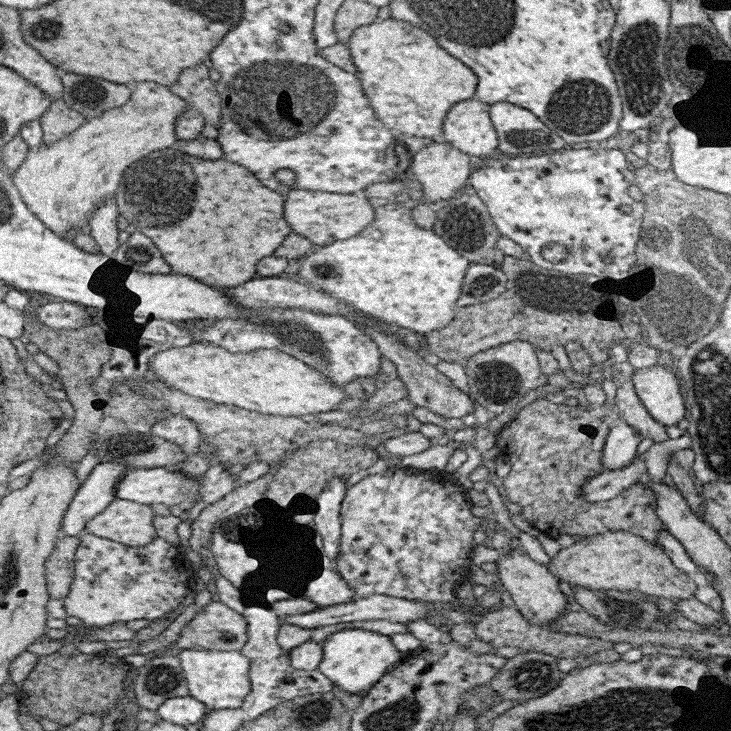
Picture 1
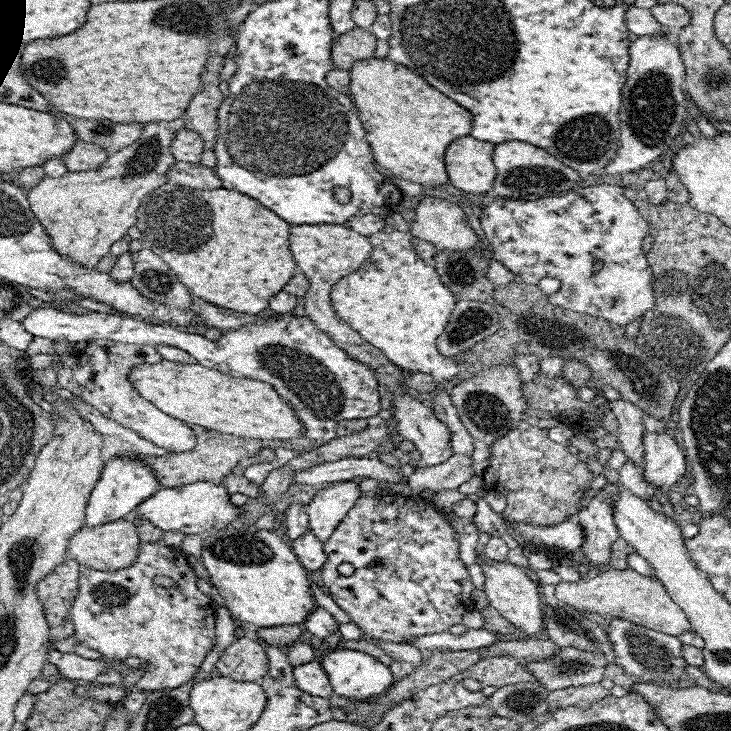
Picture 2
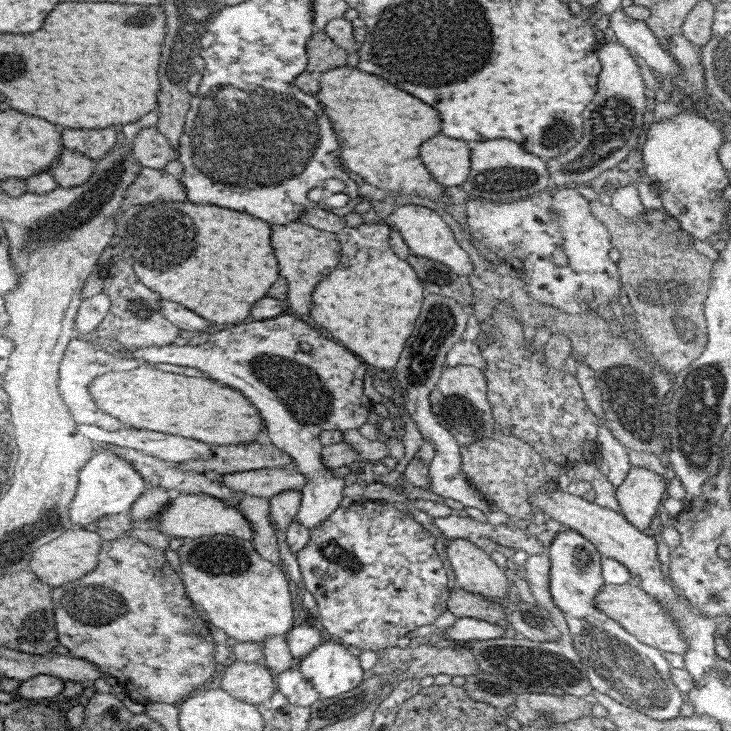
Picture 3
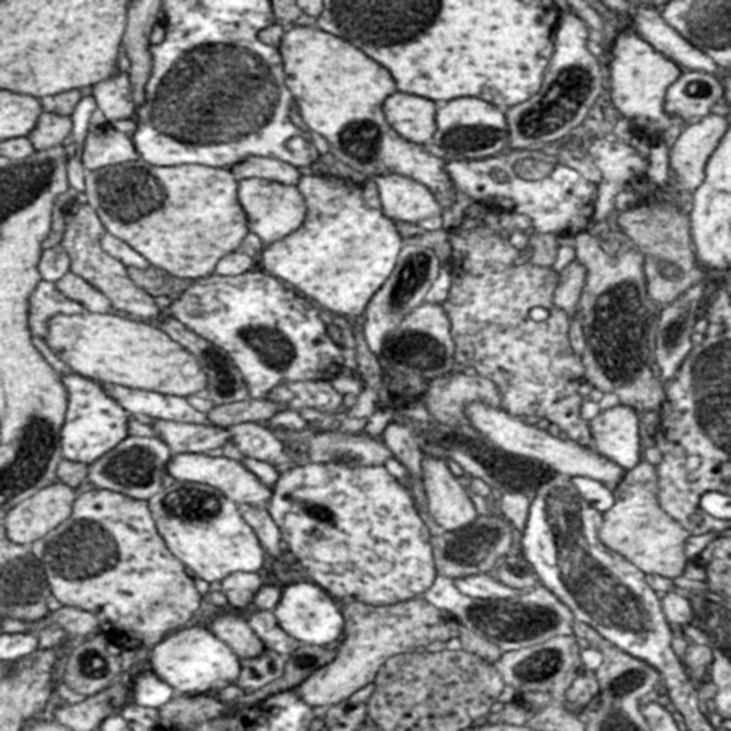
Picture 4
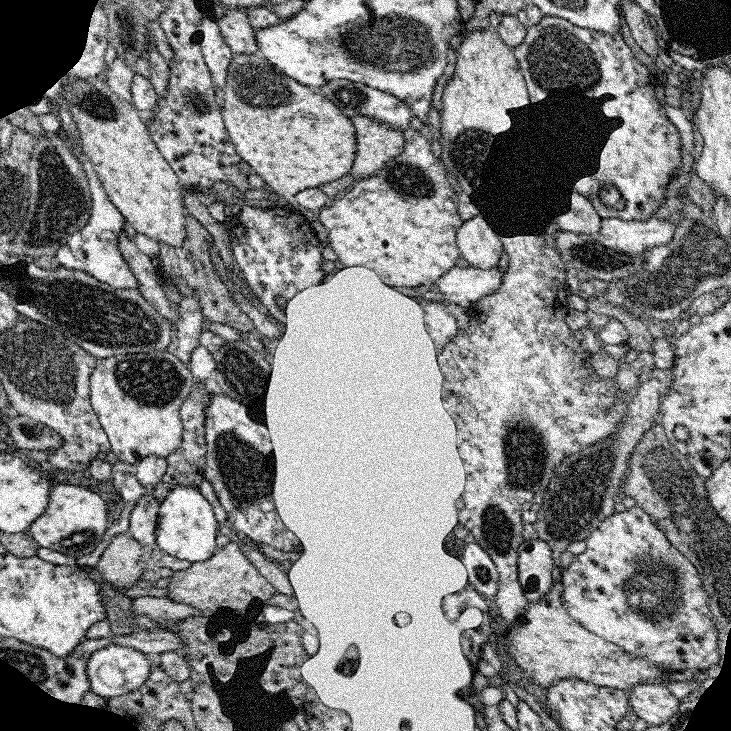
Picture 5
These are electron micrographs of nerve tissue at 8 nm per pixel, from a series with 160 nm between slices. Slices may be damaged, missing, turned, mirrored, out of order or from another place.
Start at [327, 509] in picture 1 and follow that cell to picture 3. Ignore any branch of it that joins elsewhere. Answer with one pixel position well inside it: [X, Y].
[301, 383]

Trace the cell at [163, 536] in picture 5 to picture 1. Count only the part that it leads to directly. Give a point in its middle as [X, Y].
[354, 660]

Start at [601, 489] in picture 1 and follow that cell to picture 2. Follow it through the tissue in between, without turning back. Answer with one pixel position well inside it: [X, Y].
[567, 535]

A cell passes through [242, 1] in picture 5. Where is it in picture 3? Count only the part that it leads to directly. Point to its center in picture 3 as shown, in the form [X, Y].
[74, 168]

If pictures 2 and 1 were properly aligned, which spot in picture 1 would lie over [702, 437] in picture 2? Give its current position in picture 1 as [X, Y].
[698, 387]

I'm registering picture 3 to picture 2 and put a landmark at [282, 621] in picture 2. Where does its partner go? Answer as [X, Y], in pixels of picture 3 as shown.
[273, 638]

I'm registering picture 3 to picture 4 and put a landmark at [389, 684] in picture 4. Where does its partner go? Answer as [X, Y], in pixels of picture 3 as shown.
[396, 721]

